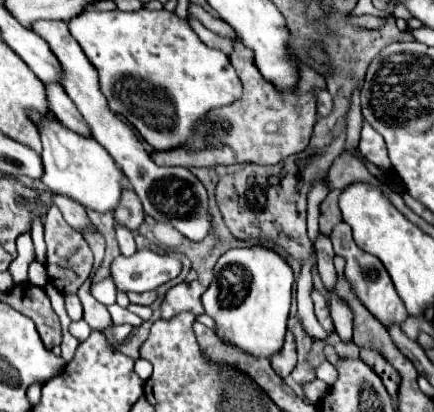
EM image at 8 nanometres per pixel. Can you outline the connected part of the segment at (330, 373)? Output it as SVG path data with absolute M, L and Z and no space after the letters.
M323 362L323 364L319 364L319 366L315 368L315 376L331 386L331 384L337 380L337 370L335 370L329 362Z

